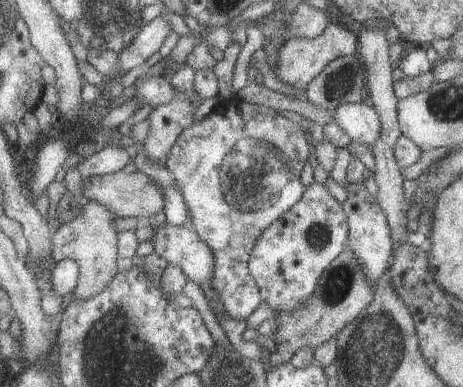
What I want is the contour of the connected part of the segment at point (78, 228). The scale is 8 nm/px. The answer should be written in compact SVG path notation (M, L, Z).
M84 200L81 212L70 222L53 232L53 257L56 262L65 259L78 261L80 277L73 292L73 300L88 301L98 297L118 275L118 229L114 225L116 213L110 213L108 207L100 205L98 201Z

